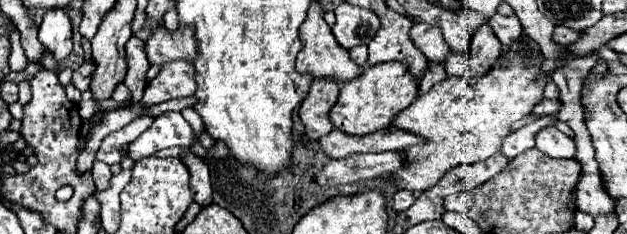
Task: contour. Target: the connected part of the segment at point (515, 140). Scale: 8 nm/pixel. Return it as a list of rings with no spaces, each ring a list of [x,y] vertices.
[[[546,115],[546,117],[538,119],[538,121],[534,121],[532,125],[526,125],[526,127],[522,127],[522,129],[518,129],[518,131],[512,131],[510,135],[506,135],[506,139],[504,139],[502,147],[500,147],[500,153],[506,155],[508,159],[518,157],[518,155],[524,153],[526,149],[534,147],[534,135],[536,135],[536,131],[540,131],[542,127],[552,125],[554,121],[556,121],[556,117]]]

